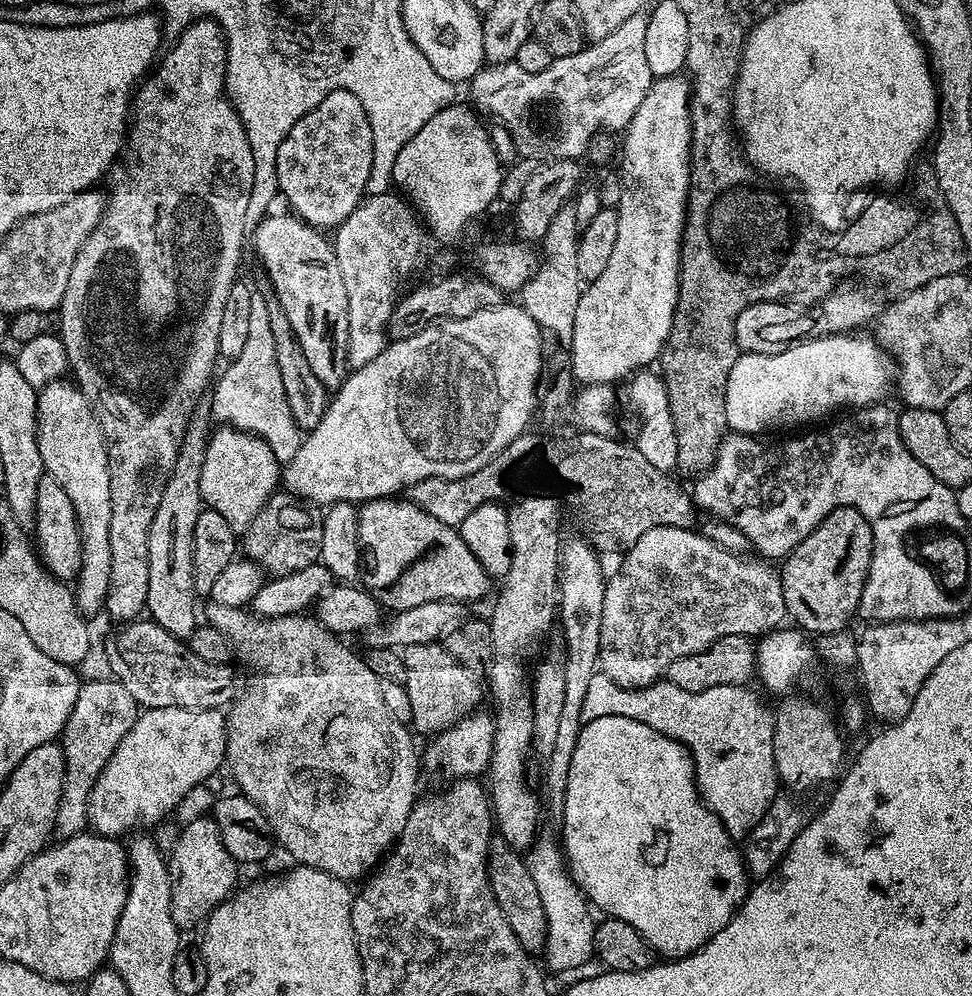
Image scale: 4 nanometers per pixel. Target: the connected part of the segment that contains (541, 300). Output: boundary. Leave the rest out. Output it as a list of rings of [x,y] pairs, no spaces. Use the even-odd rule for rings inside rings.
[[[565,206],[554,214],[549,229],[542,239],[542,255],[536,265],[536,272],[522,286],[518,293],[518,303],[534,322],[545,333],[552,336],[571,337],[574,326],[574,310],[578,310],[578,302],[582,291],[582,281],[578,274],[578,242],[580,237],[574,222],[574,210],[571,206]]]

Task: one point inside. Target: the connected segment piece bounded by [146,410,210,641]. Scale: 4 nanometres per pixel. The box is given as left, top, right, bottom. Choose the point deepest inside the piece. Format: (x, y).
(171, 596)

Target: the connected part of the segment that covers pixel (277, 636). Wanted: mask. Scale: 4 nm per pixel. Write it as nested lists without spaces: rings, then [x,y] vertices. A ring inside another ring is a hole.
[[[212,602],[209,605],[207,623],[219,628],[227,637],[228,643],[234,646],[235,655],[240,655],[241,662],[249,664],[257,672],[257,676],[249,678],[245,688],[243,685],[242,691],[232,701],[226,712],[228,721],[226,768],[232,771],[232,776],[236,779],[237,786],[240,787],[237,789],[259,806],[264,817],[268,819],[268,825],[272,828],[275,843],[279,847],[281,844],[297,860],[295,861],[297,865],[308,870],[325,872],[345,882],[363,881],[385,859],[386,853],[400,839],[402,830],[412,813],[412,805],[418,799],[416,778],[422,762],[418,757],[418,748],[416,752],[415,746],[412,745],[413,733],[405,725],[400,724],[398,718],[391,716],[390,710],[386,710],[386,705],[382,702],[380,679],[376,677],[374,670],[370,670],[370,666],[366,666],[363,655],[355,656],[340,641],[343,639],[337,633],[323,628],[319,620],[308,614],[261,618],[247,611],[246,613],[239,612],[236,609],[239,607],[228,602]]]

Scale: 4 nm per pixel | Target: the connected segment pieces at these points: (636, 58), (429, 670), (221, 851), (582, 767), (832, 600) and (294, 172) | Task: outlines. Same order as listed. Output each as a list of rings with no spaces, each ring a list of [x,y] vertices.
[[[644,12],[626,18],[626,22],[622,22],[622,26],[614,30],[614,34],[606,34],[606,38],[589,43],[578,54],[555,57],[552,64],[542,70],[542,74],[529,74],[514,62],[488,64],[470,81],[471,103],[477,113],[485,117],[496,116],[492,118],[508,127],[521,157],[532,157],[539,162],[583,157],[588,145],[601,130],[616,134],[627,128],[634,118],[634,110],[642,106],[642,98],[646,98],[650,90],[654,77],[650,65],[646,63],[647,21],[648,17]]]
[[[443,643],[415,644],[403,649],[402,655],[406,666],[403,686],[406,694],[410,694],[411,727],[417,733],[443,732],[461,716],[481,707],[480,699],[486,696],[486,688],[481,677],[466,666],[462,666],[458,658],[454,658],[446,651]]]
[[[211,815],[196,816],[180,832],[172,853],[167,853],[170,874],[170,902],[176,927],[187,930],[203,925],[213,910],[233,895],[236,884],[236,860],[226,850],[220,831]]]
[[[594,718],[581,727],[578,742],[574,746],[574,758],[566,765],[568,781],[566,782],[566,802],[564,813],[558,822],[558,840],[562,845],[563,857],[567,872],[573,882],[584,893],[587,903],[593,909],[601,908],[613,920],[621,920],[634,926],[637,934],[652,948],[653,953],[664,958],[679,958],[696,952],[718,930],[722,930],[730,922],[744,899],[748,896],[750,877],[744,866],[744,857],[737,841],[729,836],[722,822],[712,813],[708,805],[700,799],[700,790],[696,786],[696,768],[692,764],[692,756],[684,745],[674,738],[666,738],[666,734],[658,734],[658,730],[650,730],[642,722],[634,722],[634,718]]]
[[[836,508],[818,525],[812,533],[794,550],[783,557],[779,565],[782,598],[791,619],[796,619],[797,629],[805,628],[808,632],[816,632],[817,637],[828,636],[832,632],[841,632],[849,627],[852,616],[860,610],[860,599],[864,583],[872,561],[872,531],[870,522],[856,508]]]
[[[332,92],[314,106],[282,138],[276,158],[276,187],[288,199],[293,213],[317,230],[332,230],[340,225],[364,199],[372,165],[372,127],[362,110],[362,102],[349,92]]]

